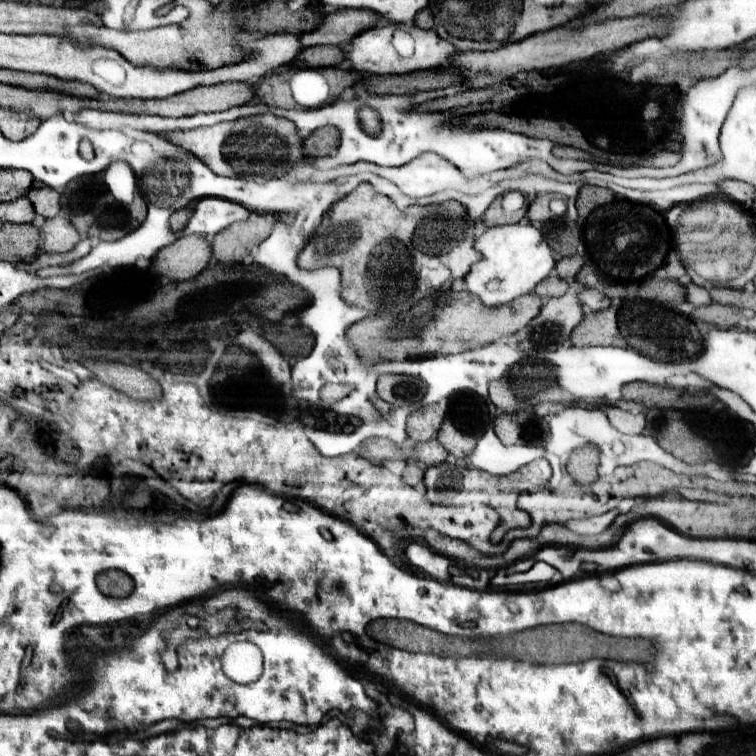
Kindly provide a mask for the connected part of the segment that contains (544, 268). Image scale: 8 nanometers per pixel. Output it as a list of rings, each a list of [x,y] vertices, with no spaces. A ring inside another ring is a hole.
[[[529,222],[491,226],[475,240],[475,248],[481,252],[481,260],[473,264],[465,282],[467,290],[487,306],[509,304],[511,300],[535,290],[535,286],[555,268],[553,250],[545,242],[543,232]]]

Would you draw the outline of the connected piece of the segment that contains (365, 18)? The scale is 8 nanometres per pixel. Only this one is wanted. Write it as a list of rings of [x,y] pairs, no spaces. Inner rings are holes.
[[[339,10],[329,16],[325,16],[323,24],[301,36],[301,44],[305,46],[317,46],[317,44],[335,44],[345,46],[361,32],[377,26],[383,18],[377,12],[369,10]]]

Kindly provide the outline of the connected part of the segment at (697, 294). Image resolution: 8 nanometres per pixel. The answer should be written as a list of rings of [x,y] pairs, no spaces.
[[[693,282],[687,284],[687,300],[691,304],[695,304],[695,306],[709,306],[709,304],[713,304],[709,290],[707,288],[701,288],[701,286],[693,284]]]

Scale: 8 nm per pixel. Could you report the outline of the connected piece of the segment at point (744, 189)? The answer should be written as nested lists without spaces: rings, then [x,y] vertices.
[[[725,180],[719,184],[719,188],[721,188],[723,196],[727,196],[729,200],[735,200],[739,204],[755,200],[755,188],[751,184],[745,184],[739,180]]]

